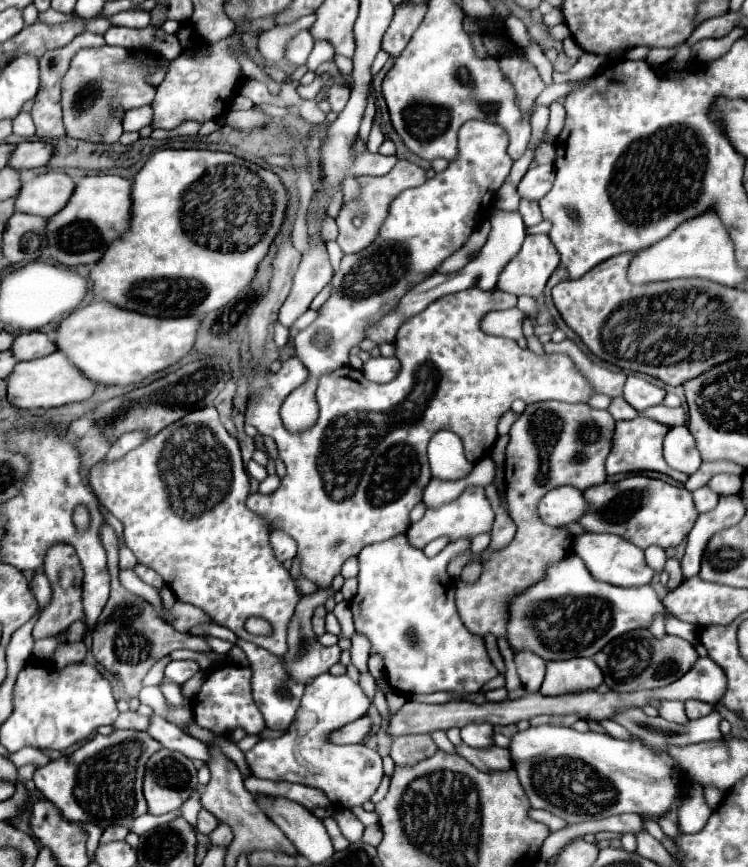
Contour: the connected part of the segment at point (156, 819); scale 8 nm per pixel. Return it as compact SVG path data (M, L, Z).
M176 810L176 812L170 812L170 814L164 814L164 816L152 816L152 814L142 814L142 816L138 816L138 818L134 818L132 822L130 822L130 830L132 832L136 832L136 834L142 834L142 832L146 832L146 830L152 830L154 826L160 826L162 822L168 822L168 820L172 820L174 816L178 816L180 814L180 810Z

